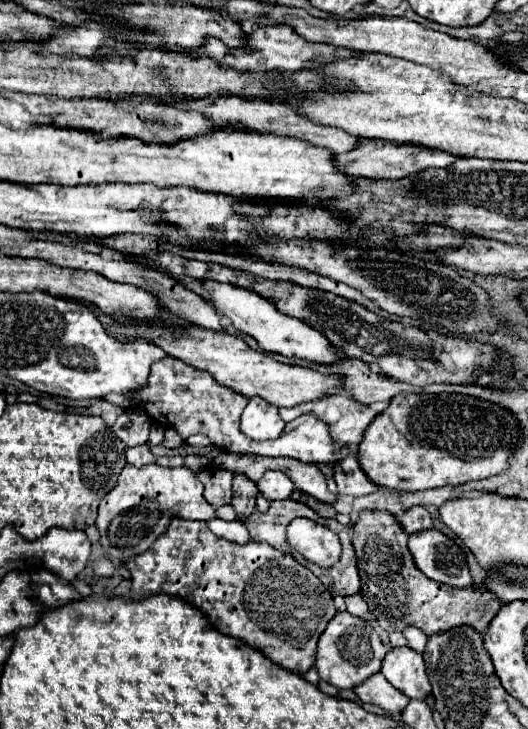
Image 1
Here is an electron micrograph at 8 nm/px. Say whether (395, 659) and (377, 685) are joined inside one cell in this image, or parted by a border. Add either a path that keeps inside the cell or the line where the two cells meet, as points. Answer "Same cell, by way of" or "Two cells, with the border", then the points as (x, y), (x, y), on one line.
Two cells, with the border (380, 672), (394, 688), (397, 688), (411, 699)

